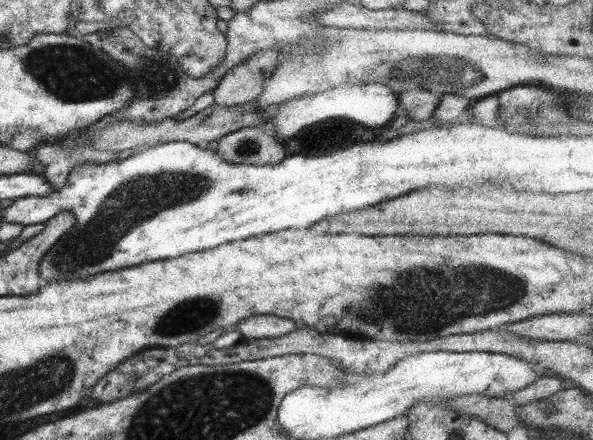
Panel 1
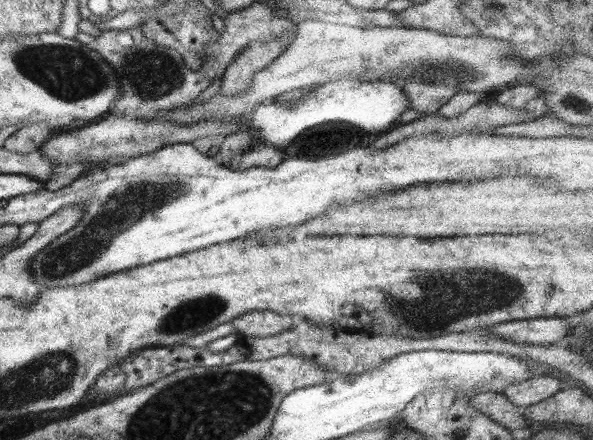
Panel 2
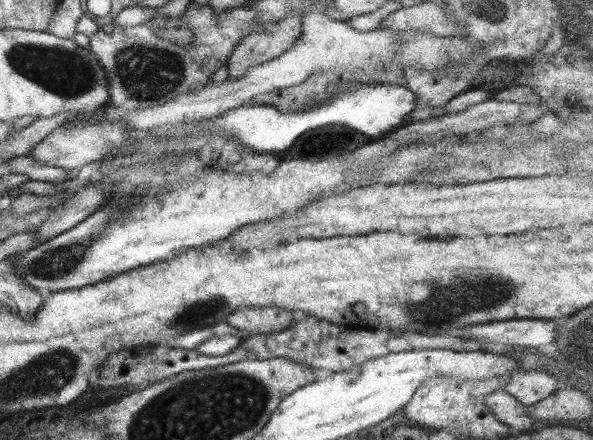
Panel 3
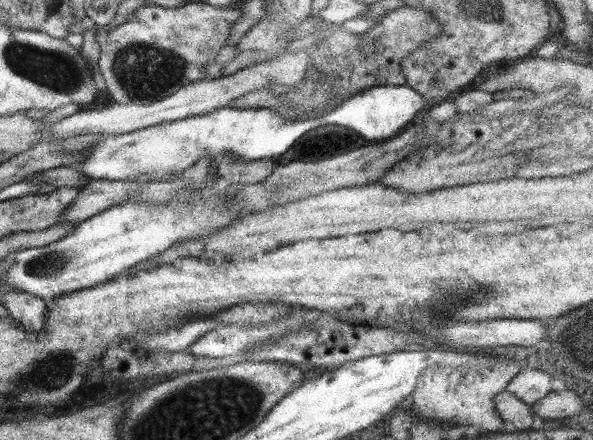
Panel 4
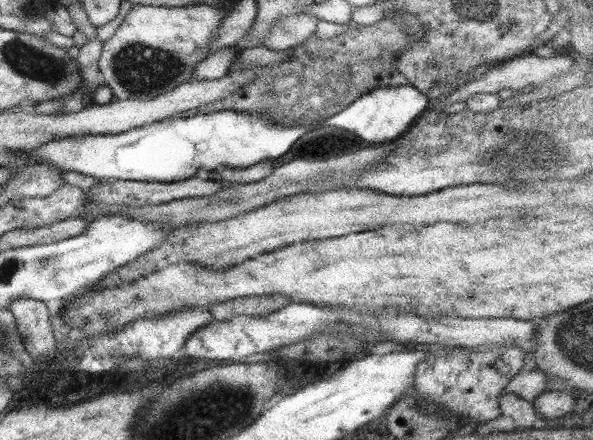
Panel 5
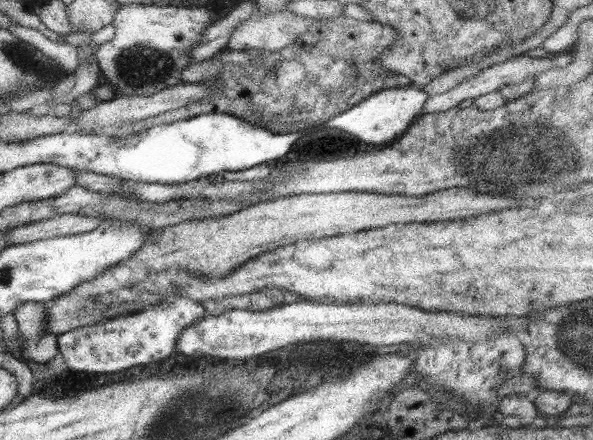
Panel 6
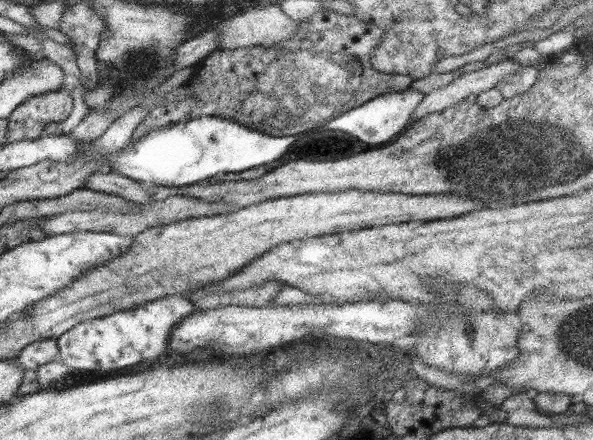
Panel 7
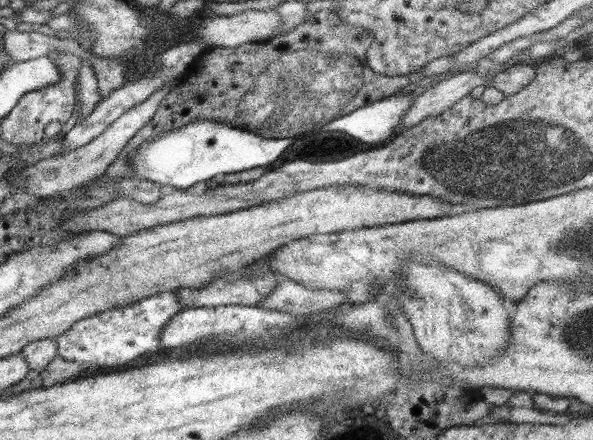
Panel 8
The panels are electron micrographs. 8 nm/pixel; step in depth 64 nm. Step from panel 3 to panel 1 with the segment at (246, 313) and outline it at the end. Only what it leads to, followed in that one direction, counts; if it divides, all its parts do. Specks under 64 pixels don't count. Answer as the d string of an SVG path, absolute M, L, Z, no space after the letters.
M259 314L259 316L251 316L251 318L243 319L243 321L233 326L242 338L255 339L271 339L285 336L293 333L298 324L288 319L281 319L271 314Z

